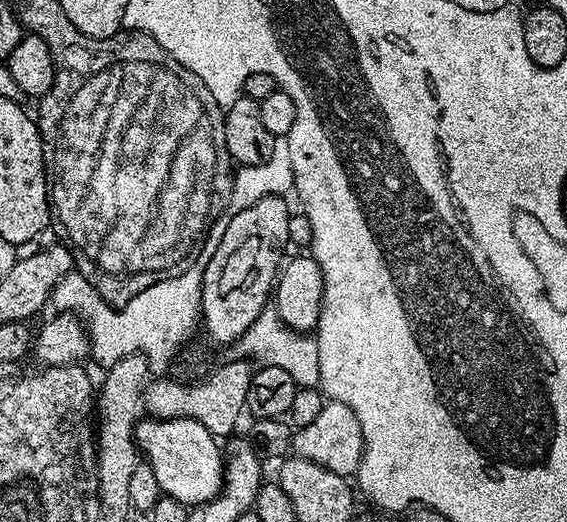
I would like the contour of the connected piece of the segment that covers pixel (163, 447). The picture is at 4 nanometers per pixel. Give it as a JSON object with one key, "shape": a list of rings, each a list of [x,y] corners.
{"shape":[[[146,417],[139,422],[137,429],[134,430],[134,437],[138,440],[138,446],[144,452],[145,458],[150,463],[152,470],[155,471],[156,481],[159,482],[159,489],[163,496],[187,505],[207,503],[209,499],[214,499],[218,496],[218,492],[221,491],[224,482],[224,451],[221,446],[218,448],[219,440],[213,435],[213,433],[211,433],[207,424],[197,423],[195,419],[163,419],[161,421],[155,421],[153,418]]]}

